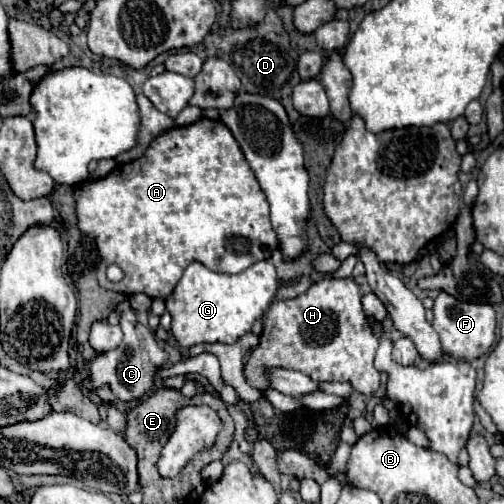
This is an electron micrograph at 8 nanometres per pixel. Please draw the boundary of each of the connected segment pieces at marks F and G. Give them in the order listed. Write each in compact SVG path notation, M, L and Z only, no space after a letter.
M441 291L435 299L433 315L435 315L435 319L431 325L441 339L441 349L445 355L449 355L453 359L463 359L463 361L477 359L483 353L487 353L491 349L491 345L495 343L497 315L495 315L495 309L491 305L455 301L453 295Z
M257 261L239 275L221 275L203 263L191 263L179 279L175 291L165 301L173 317L171 333L181 347L201 343L235 343L251 331L253 323L265 315L277 293L277 275L271 261Z

